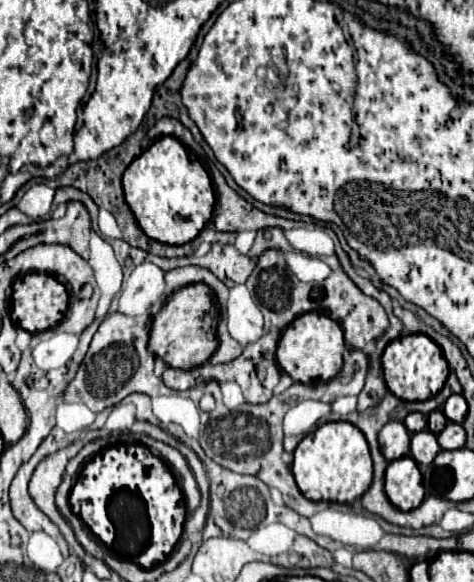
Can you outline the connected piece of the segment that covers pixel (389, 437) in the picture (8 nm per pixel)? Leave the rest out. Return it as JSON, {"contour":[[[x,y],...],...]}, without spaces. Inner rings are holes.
{"contour":[[[388,421],[378,433],[378,443],[388,461],[410,453],[410,433],[402,421]]]}

